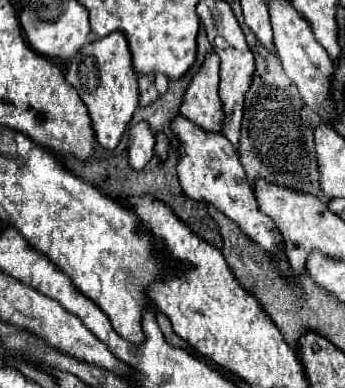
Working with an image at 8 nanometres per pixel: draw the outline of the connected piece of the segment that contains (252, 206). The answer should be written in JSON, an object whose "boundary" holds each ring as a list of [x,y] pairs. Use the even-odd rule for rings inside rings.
{"boundary":[[[182,114],[172,118],[170,128],[180,142],[180,148],[178,148],[180,156],[178,156],[176,170],[184,192],[194,200],[214,204],[220,212],[224,212],[230,220],[234,220],[240,226],[240,230],[246,236],[250,236],[250,240],[254,240],[258,246],[262,246],[268,254],[276,258],[276,252],[284,250],[282,236],[274,220],[270,220],[270,216],[260,212],[258,202],[254,198],[252,184],[246,180],[244,168],[230,140],[218,132],[206,132],[204,128],[198,128],[194,122],[188,122],[186,118],[182,118]]]}

